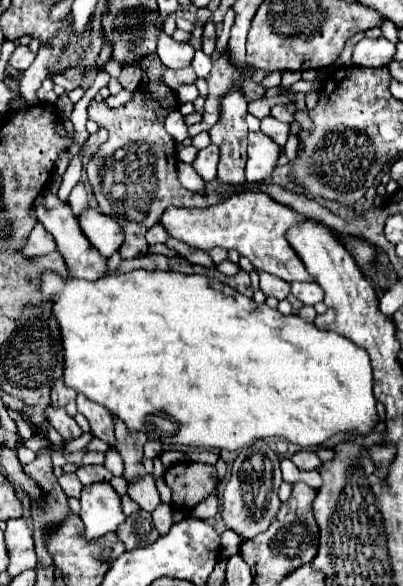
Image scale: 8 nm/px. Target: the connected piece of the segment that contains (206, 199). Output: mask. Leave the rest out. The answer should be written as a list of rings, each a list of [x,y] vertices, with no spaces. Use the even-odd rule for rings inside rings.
[[[149,55],[141,61],[143,67],[143,89],[135,91],[135,97],[113,109],[105,101],[91,103],[89,105],[89,119],[97,125],[105,127],[109,133],[109,139],[97,149],[97,153],[91,157],[87,165],[89,183],[93,189],[93,195],[99,203],[99,209],[105,215],[115,217],[115,221],[125,231],[125,241],[119,249],[123,259],[141,257],[149,251],[149,245],[145,241],[145,233],[151,225],[159,223],[161,213],[167,205],[179,205],[179,207],[209,207],[217,201],[223,201],[231,193],[191,193],[177,181],[177,157],[175,157],[175,141],[173,137],[163,129],[163,119],[173,111],[177,105],[177,99],[169,87],[161,83],[161,61],[157,55]],[[149,83],[157,83],[157,97],[151,95],[147,89]]]

